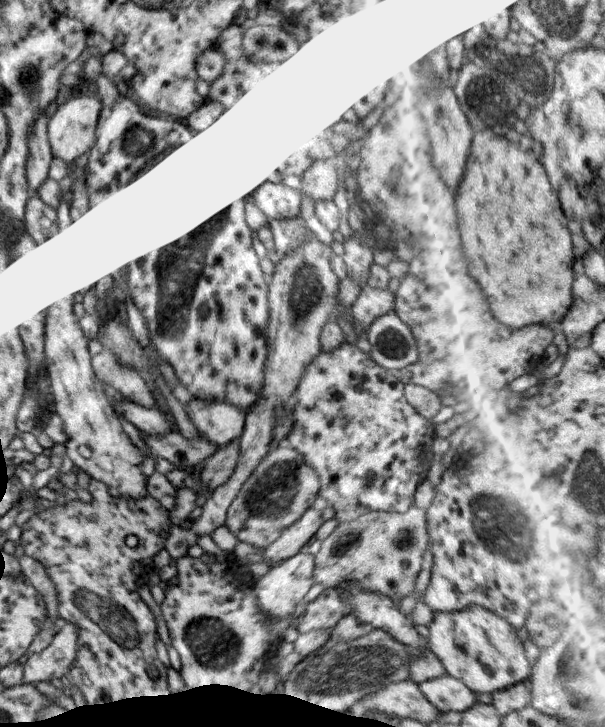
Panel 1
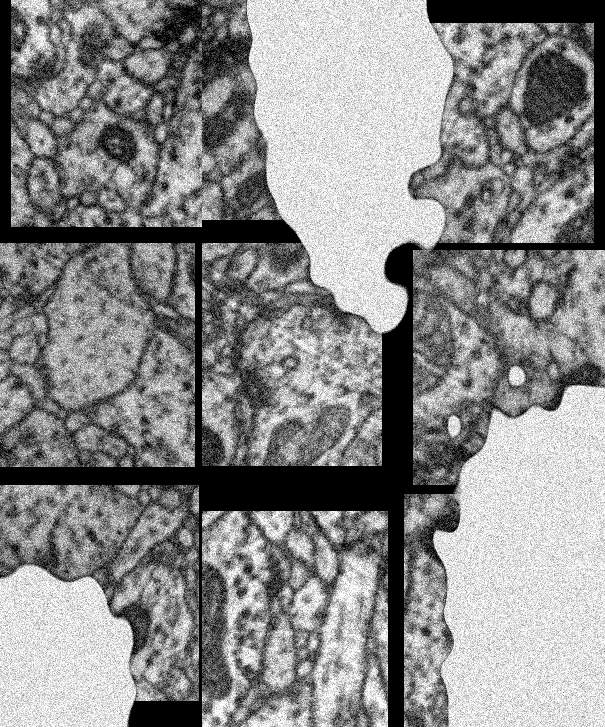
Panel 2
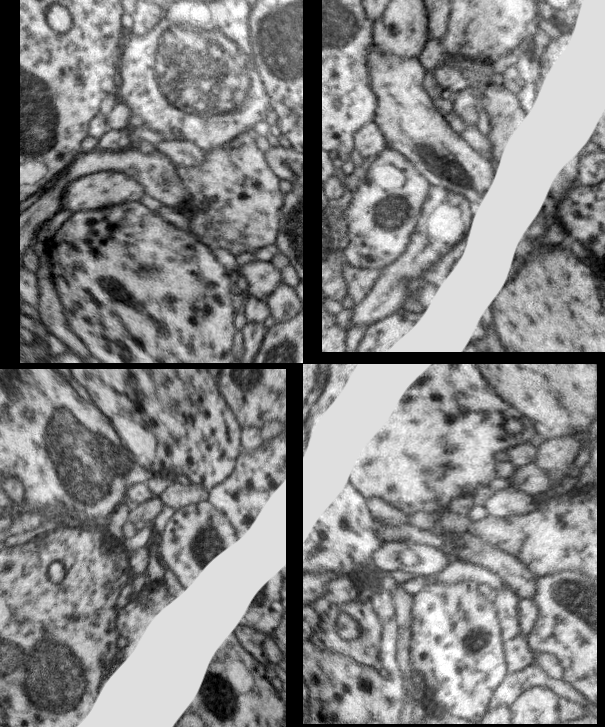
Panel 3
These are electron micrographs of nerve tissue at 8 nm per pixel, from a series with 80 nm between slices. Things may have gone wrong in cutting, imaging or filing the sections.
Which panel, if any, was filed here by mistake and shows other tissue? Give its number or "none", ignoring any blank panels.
none

